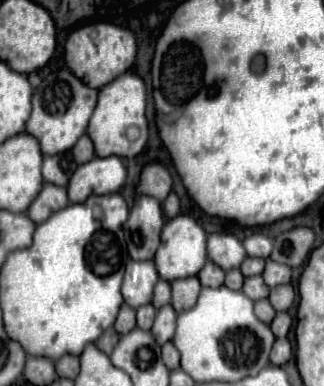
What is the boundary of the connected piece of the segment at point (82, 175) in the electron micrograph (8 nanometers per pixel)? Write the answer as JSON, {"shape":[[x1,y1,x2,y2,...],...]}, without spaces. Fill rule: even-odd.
{"shape":[[96,156,88,164,76,168,68,184,68,198,70,202,84,202,92,194,112,194,122,188,124,180,126,168,118,156]]}

